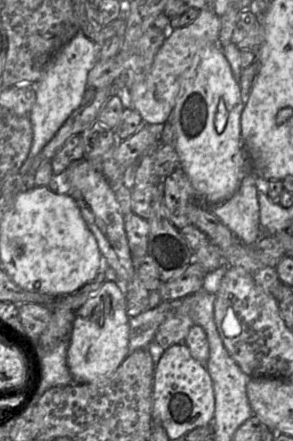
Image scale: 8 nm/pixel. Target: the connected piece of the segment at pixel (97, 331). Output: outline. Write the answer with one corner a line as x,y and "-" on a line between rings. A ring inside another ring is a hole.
105,281
75,312
68,336
67,366
76,383
91,383
110,377
129,354
129,316
124,289

